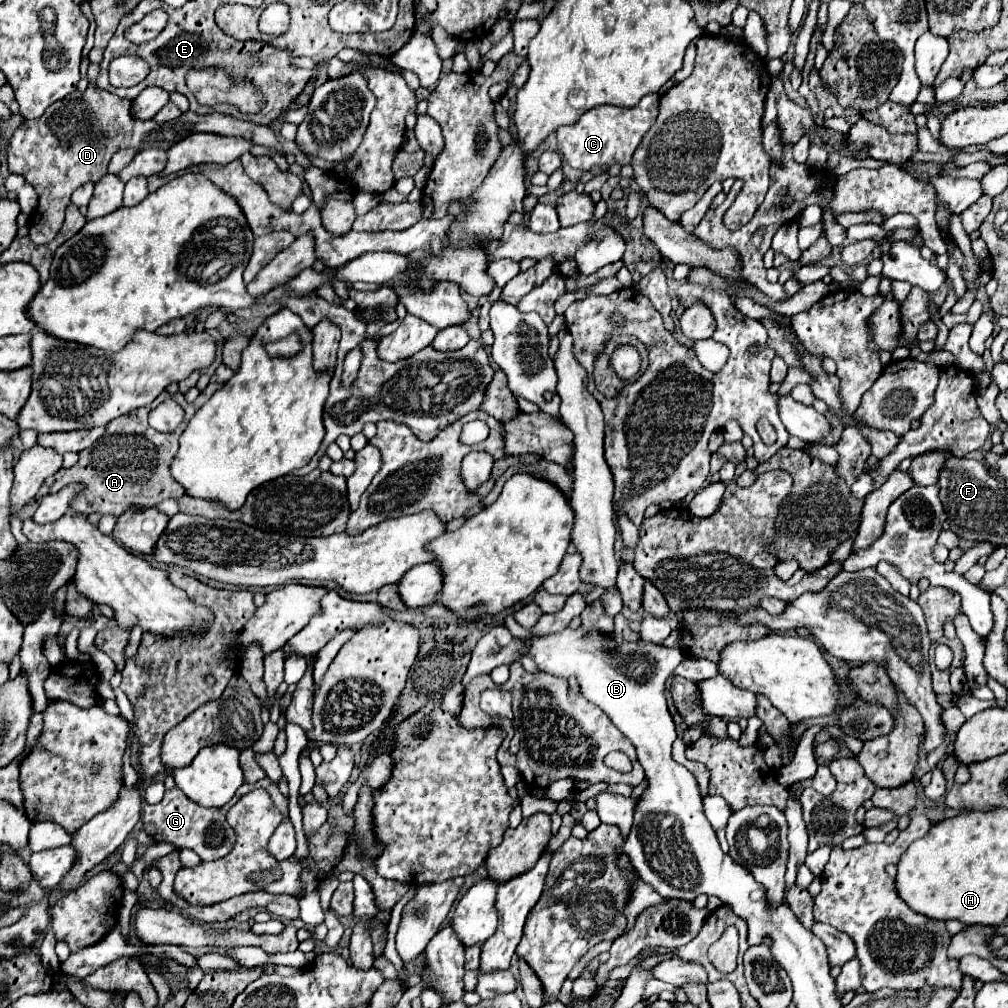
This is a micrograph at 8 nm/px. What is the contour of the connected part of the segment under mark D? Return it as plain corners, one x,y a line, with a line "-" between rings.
90,82
84,92
74,90
72,94
68,94
68,98
54,102
40,118
24,120
22,126
10,138
8,166
10,172
22,174
38,192
36,214
30,214
28,220
30,240
36,244
48,244
58,234
72,192
84,186
86,182
96,184
108,172
108,162
116,152
126,148
132,148
134,152
142,152
146,148
168,150
170,146
194,132
246,136
260,146
270,146
278,150
278,140
270,126
258,126
246,120
236,120
220,112
200,116
188,110
180,118
176,118
176,122
140,122
130,114
130,100
120,98
108,90
100,90
94,82

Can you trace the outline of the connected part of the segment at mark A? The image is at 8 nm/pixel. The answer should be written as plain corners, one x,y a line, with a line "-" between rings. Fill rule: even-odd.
210,382
200,396
196,398
196,402
186,402
184,398
178,398
180,406
186,412
186,420
178,426
176,432
172,434
162,434
158,430
154,430
148,424
148,412
158,406
162,400
166,400
170,394
164,392
160,394
150,406
142,406
140,410
132,410
120,418
114,418
108,424
108,430
104,434
104,438
100,438
92,448
82,450
80,452
80,460
72,466
72,468
60,468
54,474
54,484
50,488
52,494
56,494
60,488
68,486
70,482
82,482
86,486
86,494
92,496
92,510
76,510
82,514
100,514
100,516
120,516
126,508
136,506
136,508
148,508
148,506
156,506
166,498
180,498
184,496
184,488
172,478
170,474
170,462
176,456
178,450
178,438
184,432
188,420
196,414
196,410
202,406
202,398
204,402
220,388
222,384
-
122,434
122,454
120,454
120,442
118,436

